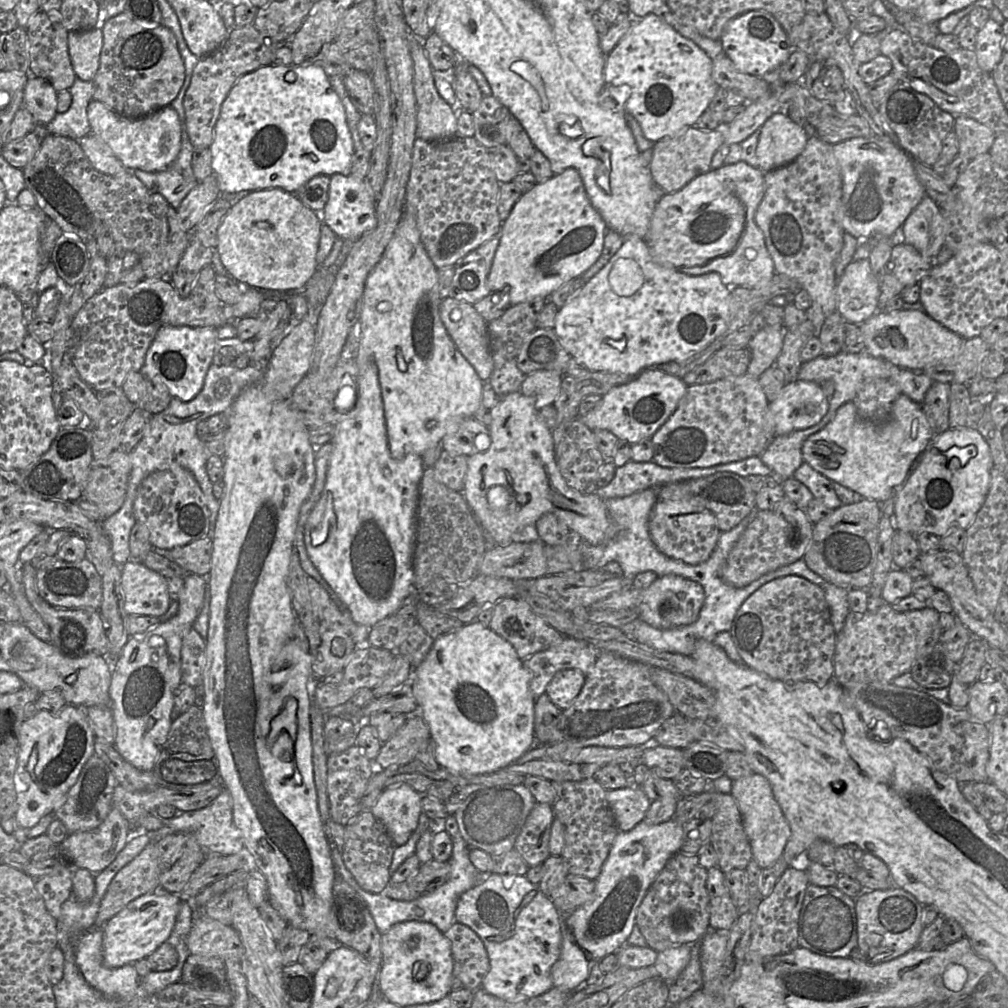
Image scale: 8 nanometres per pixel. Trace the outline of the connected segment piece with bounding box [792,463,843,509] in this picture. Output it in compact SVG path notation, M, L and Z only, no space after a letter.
M802 463L795 470L792 478L804 484L813 497L820 500L826 507L837 509L843 505L833 489L832 481L808 464Z

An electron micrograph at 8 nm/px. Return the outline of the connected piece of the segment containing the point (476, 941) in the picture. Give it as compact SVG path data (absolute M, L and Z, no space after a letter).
M454 922L444 936L451 945L453 976L459 978L466 989L481 988L489 971L489 958L481 939L468 926L458 922Z

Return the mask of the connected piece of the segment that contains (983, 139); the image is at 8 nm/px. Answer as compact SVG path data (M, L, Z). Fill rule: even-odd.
M966 116L955 118L953 132L958 139L958 155L968 160L989 153L996 136L989 127Z

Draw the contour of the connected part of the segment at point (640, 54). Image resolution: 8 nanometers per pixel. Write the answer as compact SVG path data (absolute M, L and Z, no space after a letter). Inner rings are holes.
M648 14L634 19L629 30L606 56L604 80L606 85L628 85L631 88L625 111L638 121L648 140L657 142L694 126L708 109L719 87L712 78L712 63L713 59L695 42L681 35L658 16Z

